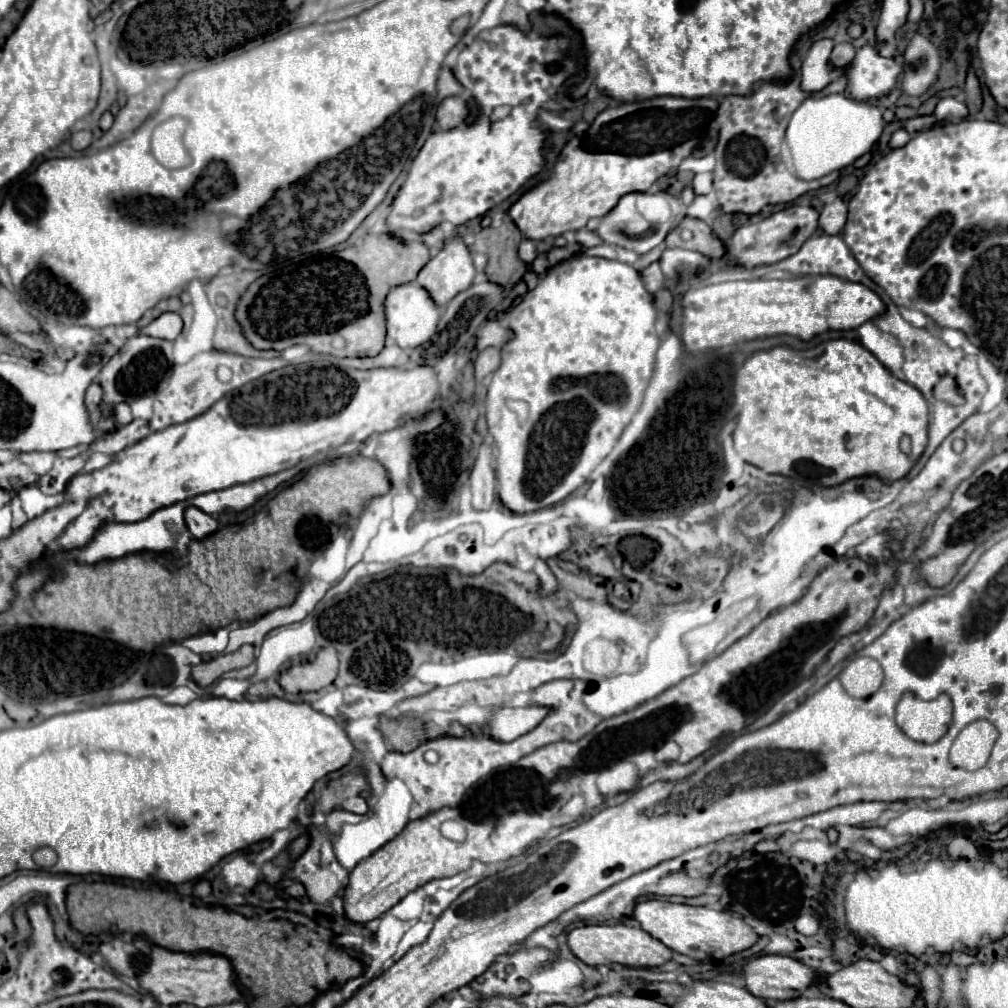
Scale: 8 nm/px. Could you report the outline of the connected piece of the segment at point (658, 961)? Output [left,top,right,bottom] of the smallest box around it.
[568,924,674,968]

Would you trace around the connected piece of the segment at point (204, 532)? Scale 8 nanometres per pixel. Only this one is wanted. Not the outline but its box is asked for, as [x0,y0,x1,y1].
[184,506,220,540]

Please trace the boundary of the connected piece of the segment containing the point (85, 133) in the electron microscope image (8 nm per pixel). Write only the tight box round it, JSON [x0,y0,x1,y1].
[70,130,92,150]

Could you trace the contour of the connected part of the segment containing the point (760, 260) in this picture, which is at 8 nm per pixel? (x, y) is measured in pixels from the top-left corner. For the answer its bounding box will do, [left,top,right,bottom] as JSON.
[730,206,818,268]

